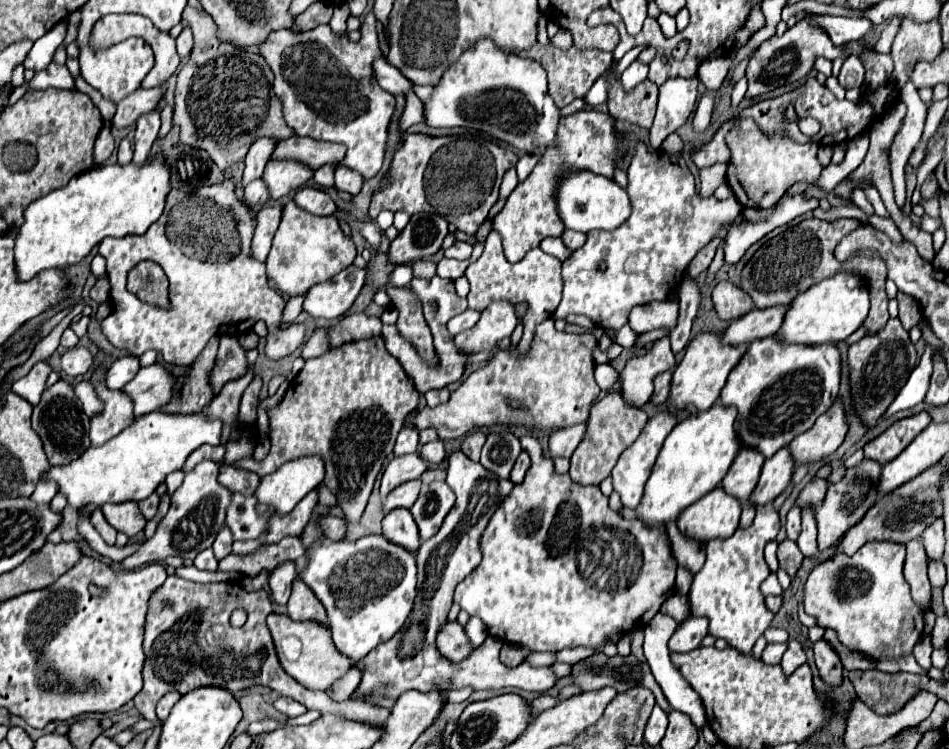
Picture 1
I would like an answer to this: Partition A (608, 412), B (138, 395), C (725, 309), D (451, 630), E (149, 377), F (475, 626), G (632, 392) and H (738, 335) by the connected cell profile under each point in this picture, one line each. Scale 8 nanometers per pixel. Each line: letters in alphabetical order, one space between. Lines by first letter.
A
B E
C
D
F
G
H

